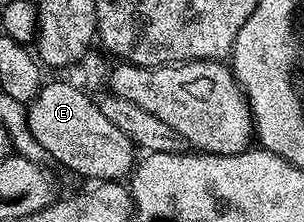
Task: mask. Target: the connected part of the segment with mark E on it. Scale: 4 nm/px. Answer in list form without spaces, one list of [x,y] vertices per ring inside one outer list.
[[[58,78],[43,83],[26,110],[32,138],[44,146],[47,157],[63,164],[78,176],[87,176],[90,182],[125,181],[133,173],[136,163],[134,143],[104,114],[100,114],[98,101],[89,91],[66,83]]]

